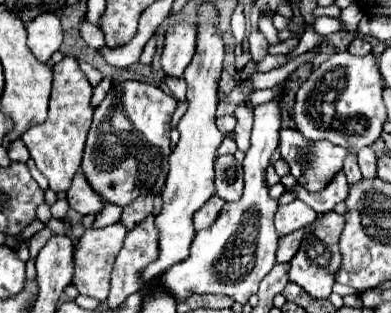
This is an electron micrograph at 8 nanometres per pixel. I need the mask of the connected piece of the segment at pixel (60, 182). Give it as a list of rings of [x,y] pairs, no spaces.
[[[64,57],[54,65],[54,83],[50,95],[50,111],[46,123],[38,127],[30,127],[26,135],[22,135],[24,145],[30,151],[38,171],[48,177],[52,191],[68,191],[74,175],[80,171],[82,151],[86,143],[88,129],[92,125],[92,85],[88,83],[84,71],[80,69],[74,57]]]

